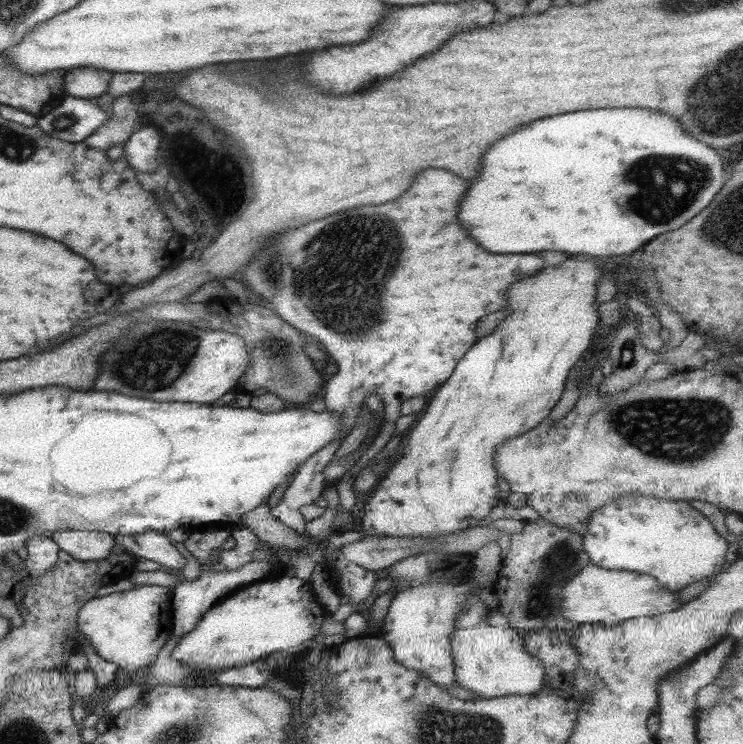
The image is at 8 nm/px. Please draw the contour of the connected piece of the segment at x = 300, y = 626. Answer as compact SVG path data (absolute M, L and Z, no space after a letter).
M291 573L276 578L259 579L248 586L239 587L233 593L219 600L206 610L189 632L186 632L174 646L170 657L182 665L207 668L207 670L225 670L239 668L249 662L266 657L275 651L293 651L301 642L320 636L319 628L332 613L318 603L308 581L297 579Z

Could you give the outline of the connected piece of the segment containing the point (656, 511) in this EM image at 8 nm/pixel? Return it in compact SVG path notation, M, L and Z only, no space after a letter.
M642 495L619 498L603 508L595 508L589 516L588 527L582 535L583 552L590 558L590 564L613 571L627 571L652 576L668 591L679 591L688 584L717 574L725 563L727 541L709 520L702 516L696 504L685 501L657 500Z

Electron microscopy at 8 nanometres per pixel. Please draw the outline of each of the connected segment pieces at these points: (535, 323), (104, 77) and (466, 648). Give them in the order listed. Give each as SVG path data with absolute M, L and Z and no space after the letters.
M565 260L559 266L543 268L535 276L515 282L507 290L507 300L509 300L507 308L513 310L513 314L507 316L491 336L485 336L485 338L477 340L477 346L471 346L465 352L465 356L457 362L451 378L447 378L445 384L438 388L437 392L429 400L423 416L420 419L416 419L415 426L411 428L411 432L407 436L407 444L401 450L401 456L397 458L395 464L392 464L393 468L379 480L377 488L373 488L374 491L363 498L365 506L363 516L361 516L361 530L364 530L365 534L368 534L368 536L405 536L407 538L421 537L437 540L438 536L453 534L454 532L477 526L479 521L485 519L491 508L496 506L495 497L498 497L499 494L497 490L498 474L495 468L496 464L492 458L496 451L496 446L499 446L503 440L511 440L513 436L521 436L523 432L535 428L540 422L547 419L551 408L553 408L554 404L557 404L557 400L561 396L568 368L571 368L571 365L575 362L581 362L580 354L591 342L591 336L598 322L598 312L596 311L596 306L593 305L596 280L599 280L599 268L595 264Z
M95 68L68 70L63 74L64 96L78 99L89 98L89 100L99 98L107 90L107 80L111 78L111 75L105 70L95 70Z
M477 593L466 596L466 608L457 617L450 638L455 684L473 692L480 699L529 695L541 690L544 666L539 659L523 650L520 630L488 626L487 610Z

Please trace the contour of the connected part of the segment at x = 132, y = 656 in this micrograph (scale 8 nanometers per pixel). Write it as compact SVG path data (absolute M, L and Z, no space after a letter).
M135 586L133 589L121 592L113 592L101 597L95 597L81 605L77 611L76 624L78 631L83 634L85 640L89 642L89 646L95 652L107 660L107 662L115 662L118 670L139 670L147 664L151 664L159 649L169 640L172 635L172 588L160 586Z

